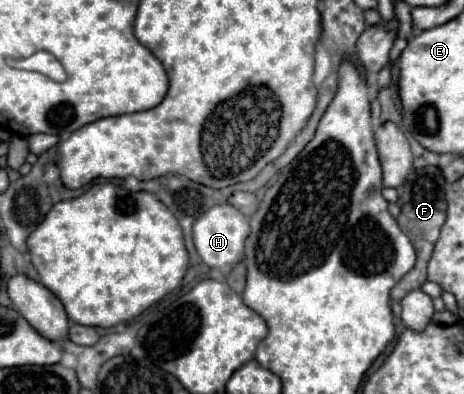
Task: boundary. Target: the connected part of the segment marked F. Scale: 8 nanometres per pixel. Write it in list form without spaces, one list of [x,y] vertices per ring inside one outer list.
[[[423,167],[423,169],[415,169],[405,187],[403,187],[403,195],[405,201],[403,201],[403,207],[401,207],[401,213],[397,217],[397,223],[399,227],[407,233],[407,237],[411,239],[415,251],[417,251],[417,263],[415,267],[391,289],[391,299],[393,301],[401,301],[409,291],[415,291],[419,289],[425,281],[427,281],[427,263],[433,255],[433,249],[435,249],[435,243],[439,239],[439,229],[443,227],[445,223],[445,209],[447,209],[447,201],[445,201],[445,187],[447,187],[447,181],[441,173],[439,167]]]

